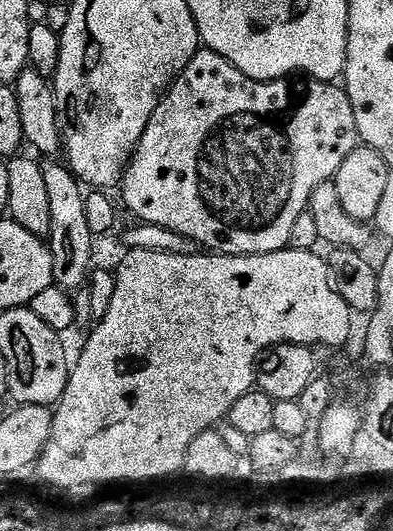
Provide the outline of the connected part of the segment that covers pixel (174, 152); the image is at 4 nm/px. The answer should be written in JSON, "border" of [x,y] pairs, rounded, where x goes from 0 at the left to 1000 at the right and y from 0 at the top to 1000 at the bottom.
{"border":[[[504,92],[471,134],[420,171],[354,264],[349,284],[328,299],[328,318],[318,322],[313,352],[318,350],[318,380],[328,386],[331,399],[349,409],[341,412],[435,429],[496,452],[504,465],[557,478],[687,478],[728,469],[740,452],[740,437],[751,429],[751,414],[761,414],[761,407],[786,395],[786,379],[796,375],[796,365],[824,343],[855,337],[873,301],[913,273],[903,203],[893,203],[893,188],[865,160],[804,151],[746,153],[756,151],[702,147],[697,154],[651,154],[601,132],[575,109],[557,105],[545,94]]]}

